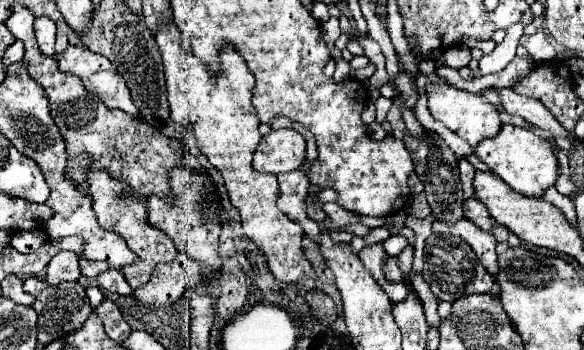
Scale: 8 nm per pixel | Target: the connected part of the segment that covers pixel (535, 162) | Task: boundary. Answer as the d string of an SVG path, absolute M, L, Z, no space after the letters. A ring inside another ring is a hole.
M503 124L497 138L483 140L479 148L475 150L475 154L479 156L481 162L489 166L493 174L505 180L515 192L529 198L541 198L547 188L555 186L557 176L559 176L559 162L557 162L553 144L525 128L517 128L511 124Z

